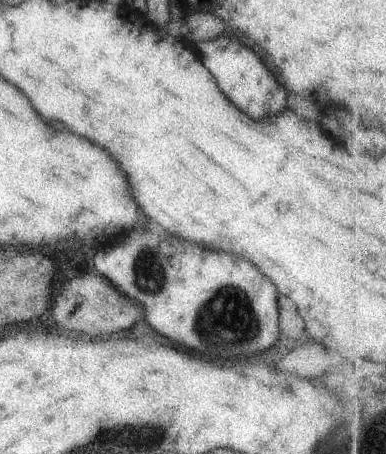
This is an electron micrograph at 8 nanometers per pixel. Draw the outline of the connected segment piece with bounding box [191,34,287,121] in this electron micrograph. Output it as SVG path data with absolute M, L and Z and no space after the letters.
M227 34L212 40L197 40L191 43L196 47L202 66L207 68L217 88L225 94L225 98L235 106L237 111L250 120L263 120L287 108L283 86L275 82L275 78L272 78L269 70L263 66L263 62L256 58L249 48L235 42L233 35Z

